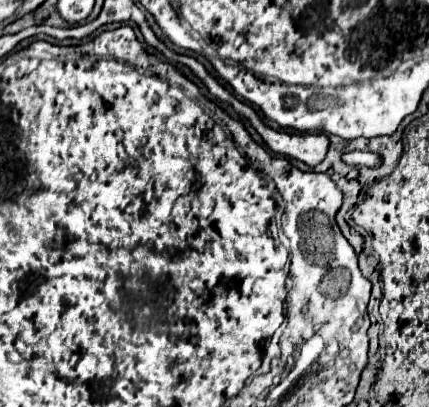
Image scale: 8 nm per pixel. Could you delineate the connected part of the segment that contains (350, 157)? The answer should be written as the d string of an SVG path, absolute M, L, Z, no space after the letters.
M370 150L346 152L346 154L342 154L342 160L344 160L346 164L352 164L352 166L368 166L368 168L374 168L374 166L380 166L380 164L382 164L380 154L370 152Z

